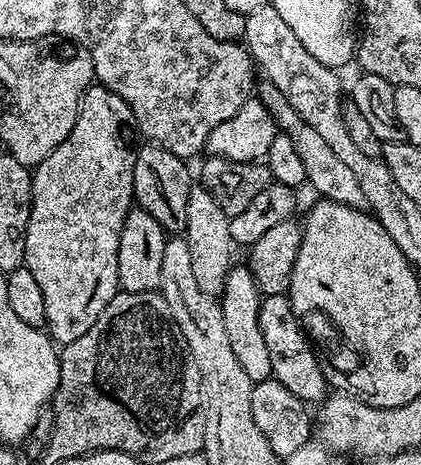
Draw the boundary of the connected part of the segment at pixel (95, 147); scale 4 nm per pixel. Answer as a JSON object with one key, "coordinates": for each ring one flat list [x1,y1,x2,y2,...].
{"coordinates":[[92,84,83,96,77,123,73,123,73,131,69,131,65,143,33,169,31,214,23,256,25,268,33,271,45,299,46,332,60,346,81,339,81,335,97,323,97,315,101,315,115,294,120,292,117,251,121,243,121,227,135,201,135,153,123,138,123,124,131,120,131,109,121,95,109,91,104,85]]}

